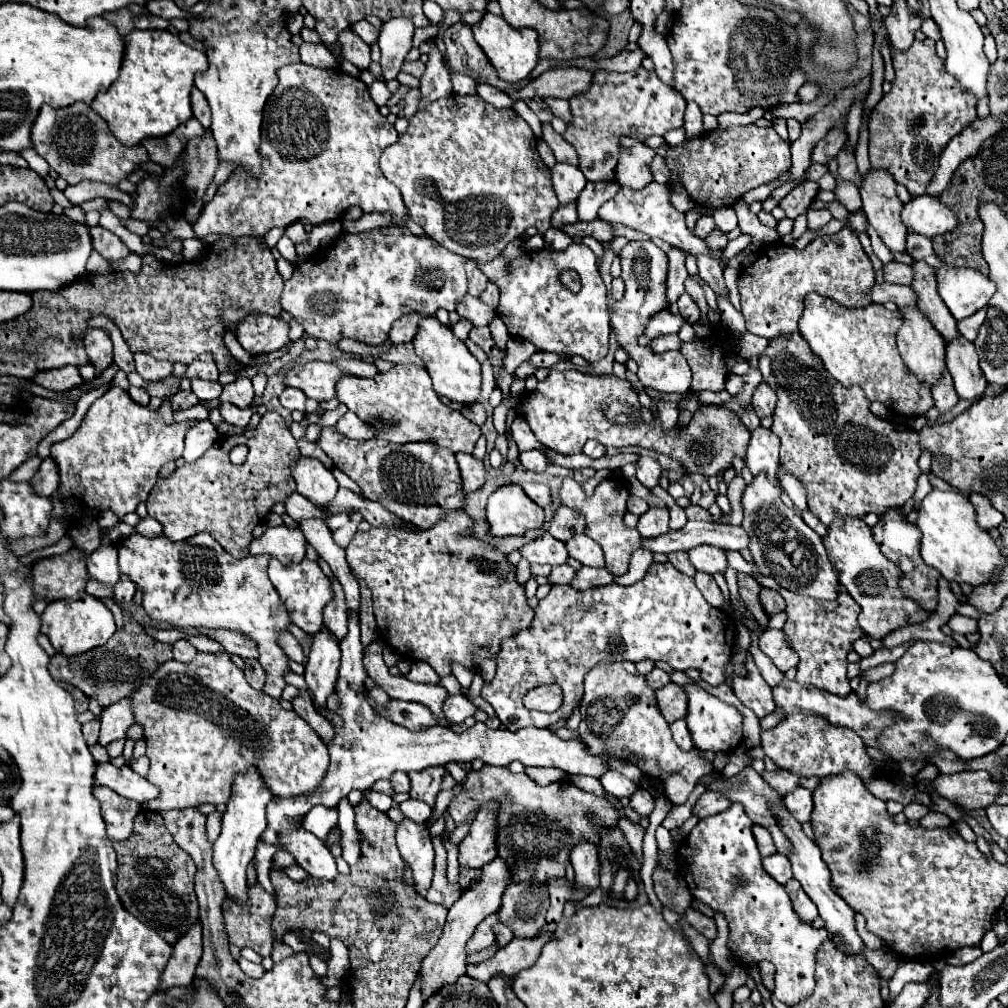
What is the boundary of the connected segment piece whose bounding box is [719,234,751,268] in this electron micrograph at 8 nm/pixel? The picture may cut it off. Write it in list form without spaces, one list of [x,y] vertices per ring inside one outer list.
[[[741,234],[736,239],[729,241],[726,248],[723,250],[721,259],[719,259],[720,265],[724,268],[731,258],[746,248],[750,243],[751,236],[747,234]]]

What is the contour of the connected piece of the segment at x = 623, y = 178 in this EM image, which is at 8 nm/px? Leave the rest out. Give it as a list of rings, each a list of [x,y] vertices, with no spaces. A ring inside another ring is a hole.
[[[623,137],[621,157],[617,165],[617,181],[623,187],[631,189],[645,189],[653,181],[651,161],[655,157],[655,149],[647,147],[639,141],[629,141]]]

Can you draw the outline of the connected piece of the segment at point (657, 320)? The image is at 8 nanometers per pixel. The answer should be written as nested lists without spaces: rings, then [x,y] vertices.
[[[663,309],[655,317],[651,317],[651,321],[647,323],[645,337],[655,339],[655,337],[661,337],[661,335],[679,333],[679,329],[681,329],[683,323],[685,323],[685,319],[681,317],[681,313],[671,313],[669,309]]]

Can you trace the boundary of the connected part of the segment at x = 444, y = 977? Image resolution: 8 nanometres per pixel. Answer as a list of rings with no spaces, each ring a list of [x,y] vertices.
[[[495,857],[491,863],[483,865],[483,875],[479,877],[479,881],[467,889],[455,903],[453,907],[449,909],[449,915],[447,915],[447,923],[443,927],[443,935],[441,939],[437,941],[437,945],[431,949],[431,953],[423,959],[421,963],[421,995],[423,995],[423,1001],[427,1003],[427,999],[431,995],[435,995],[437,991],[441,991],[445,985],[451,985],[455,983],[461,975],[465,975],[465,969],[467,969],[467,953],[465,953],[465,943],[471,939],[471,935],[475,933],[477,925],[499,911],[501,907],[501,895],[507,887],[507,883],[511,881],[511,871],[507,867],[507,863],[501,859],[501,857]]]

